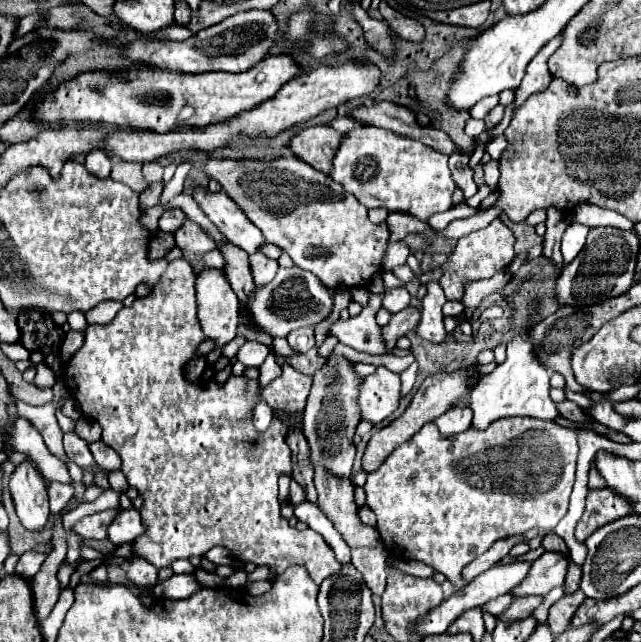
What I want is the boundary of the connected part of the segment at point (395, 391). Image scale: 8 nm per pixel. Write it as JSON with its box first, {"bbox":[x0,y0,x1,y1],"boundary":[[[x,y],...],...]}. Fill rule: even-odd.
{"bbox":[358,367,400,423],"boundary":[[[378,367],[376,373],[364,377],[358,393],[358,407],[362,411],[362,419],[370,423],[380,423],[390,413],[398,409],[400,401],[400,375]]]}

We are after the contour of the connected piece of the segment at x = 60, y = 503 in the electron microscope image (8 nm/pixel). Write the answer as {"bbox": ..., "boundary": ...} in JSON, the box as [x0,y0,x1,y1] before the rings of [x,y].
{"bbox":[48,481,74,513],"boundary":[[[50,481],[48,483],[48,495],[50,495],[50,511],[60,513],[64,505],[74,497],[74,487]]]}

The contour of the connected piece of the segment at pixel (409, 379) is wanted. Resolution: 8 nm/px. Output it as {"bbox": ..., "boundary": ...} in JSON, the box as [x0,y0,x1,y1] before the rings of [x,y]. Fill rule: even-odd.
{"bbox":[402,363,418,395],"boundary":[[[412,363],[408,369],[402,371],[402,395],[408,395],[410,389],[414,387],[418,377],[418,363]]]}

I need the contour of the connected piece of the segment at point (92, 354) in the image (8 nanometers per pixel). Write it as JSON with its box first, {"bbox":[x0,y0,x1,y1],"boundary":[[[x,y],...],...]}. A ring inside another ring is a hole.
{"bbox":[64,259,342,585],"boundary":[[[178,259],[178,261],[172,261],[166,269],[166,273],[162,275],[160,279],[160,285],[156,285],[156,289],[152,289],[152,293],[148,297],[142,297],[142,299],[136,299],[132,307],[122,307],[118,311],[118,315],[114,317],[114,321],[110,325],[88,325],[88,331],[86,331],[86,337],[84,337],[84,345],[82,349],[78,349],[78,353],[74,353],[74,357],[68,361],[68,367],[66,367],[66,375],[68,379],[64,379],[68,391],[72,393],[72,397],[76,399],[82,411],[84,417],[92,417],[94,421],[100,423],[102,427],[102,441],[112,447],[120,459],[122,459],[122,465],[120,469],[124,469],[124,475],[128,479],[128,483],[132,487],[138,489],[140,497],[144,499],[144,505],[140,509],[140,515],[144,519],[144,525],[146,525],[146,531],[134,541],[134,555],[138,557],[144,557],[146,561],[150,561],[156,569],[162,569],[162,567],[170,567],[172,561],[176,559],[188,559],[192,555],[196,557],[202,557],[206,551],[210,551],[212,547],[216,545],[222,545],[226,547],[238,561],[242,563],[256,563],[256,565],[270,565],[276,569],[276,573],[282,573],[286,571],[290,565],[302,565],[308,569],[310,577],[320,585],[326,577],[330,577],[332,573],[338,573],[342,563],[336,559],[334,551],[330,545],[324,543],[324,537],[312,529],[306,529],[306,531],[298,531],[296,527],[290,527],[288,521],[280,515],[280,501],[278,501],[278,479],[282,475],[288,475],[292,477],[292,451],[286,443],[286,435],[288,435],[288,423],[286,419],[280,415],[284,413],[286,417],[292,417],[292,419],[300,419],[304,415],[304,405],[306,405],[306,399],[308,399],[308,393],[310,393],[310,387],[312,387],[312,377],[300,373],[298,369],[294,369],[292,365],[284,363],[282,365],[282,375],[278,379],[274,379],[272,383],[268,385],[260,385],[256,379],[248,379],[246,375],[232,375],[228,377],[228,381],[224,385],[218,385],[216,379],[210,379],[206,385],[202,385],[202,381],[188,381],[184,377],[184,365],[194,357],[198,345],[206,339],[202,329],[200,329],[200,321],[198,321],[198,315],[196,315],[196,295],[194,295],[194,271],[192,267],[184,261],[184,259]],[[258,401],[266,401],[270,407],[272,407],[272,425],[264,431],[264,433],[256,433],[256,427],[252,425],[252,409],[258,405]],[[200,465],[214,465],[210,469],[194,469],[194,467],[200,467]]]}

